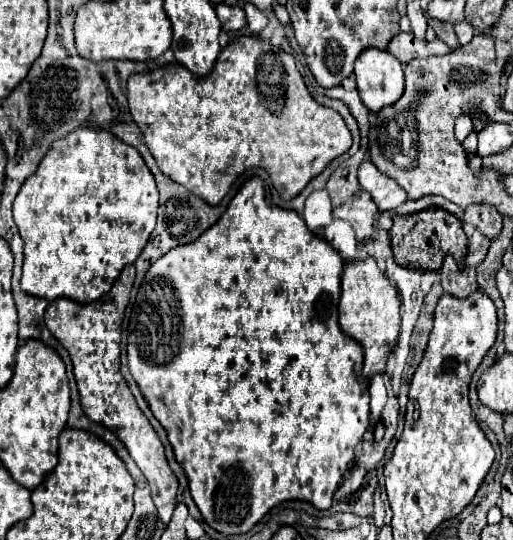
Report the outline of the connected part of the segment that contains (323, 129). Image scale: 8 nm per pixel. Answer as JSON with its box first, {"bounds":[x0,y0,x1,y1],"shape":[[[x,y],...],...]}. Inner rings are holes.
{"bounds":[127,37,351,205],"shape":[[[239,37],[229,43],[207,77],[191,75],[191,71],[179,63],[131,75],[127,97],[131,115],[139,125],[157,167],[209,205],[217,205],[229,193],[237,175],[251,167],[263,167],[271,175],[279,197],[289,201],[335,157],[351,147],[351,133],[341,115],[319,105],[309,95],[295,59],[265,39]]]}

